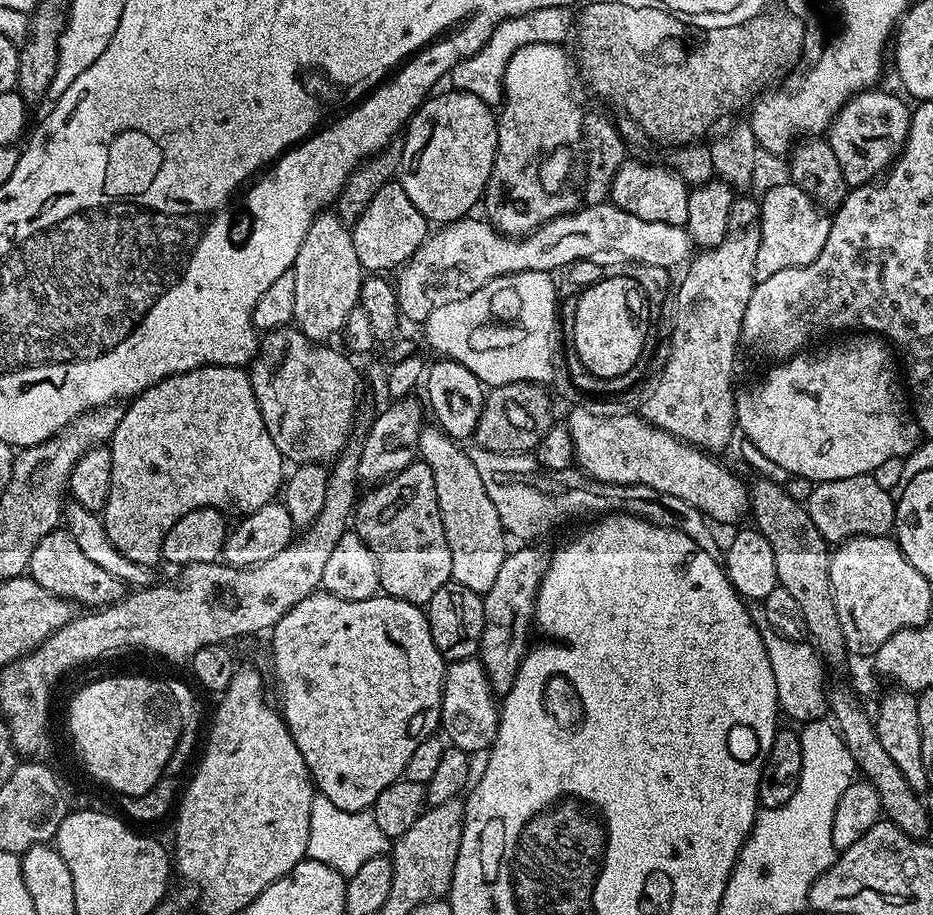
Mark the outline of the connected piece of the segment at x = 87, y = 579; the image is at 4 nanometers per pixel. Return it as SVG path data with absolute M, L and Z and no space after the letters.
M57 530L46 534L34 548L34 554L30 554L27 575L31 576L38 586L50 590L50 594L60 596L63 600L73 605L85 604L88 610L99 610L116 604L124 599L126 585L114 574L102 570L91 558L86 558L82 550L78 550L78 542L74 542L72 535L67 530Z

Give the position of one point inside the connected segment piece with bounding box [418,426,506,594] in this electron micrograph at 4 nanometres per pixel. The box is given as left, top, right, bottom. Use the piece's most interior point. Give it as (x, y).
(475, 534)

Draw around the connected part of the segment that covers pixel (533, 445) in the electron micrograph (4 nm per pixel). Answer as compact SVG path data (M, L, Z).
M524 382L506 383L489 389L472 435L475 445L496 453L521 454L537 449L556 422L546 391L543 385Z

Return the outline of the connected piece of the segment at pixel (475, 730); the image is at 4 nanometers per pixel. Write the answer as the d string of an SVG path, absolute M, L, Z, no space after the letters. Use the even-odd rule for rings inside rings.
M480 659L451 661L444 670L444 689L440 707L440 728L447 743L469 754L487 752L496 740L499 725L498 700Z

